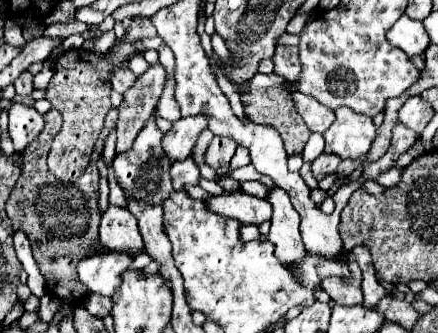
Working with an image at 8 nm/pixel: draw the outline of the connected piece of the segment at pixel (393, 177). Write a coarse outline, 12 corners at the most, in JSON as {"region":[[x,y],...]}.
{"region":[[393,167],[377,178],[384,187],[396,185],[401,180],[403,169]]}

